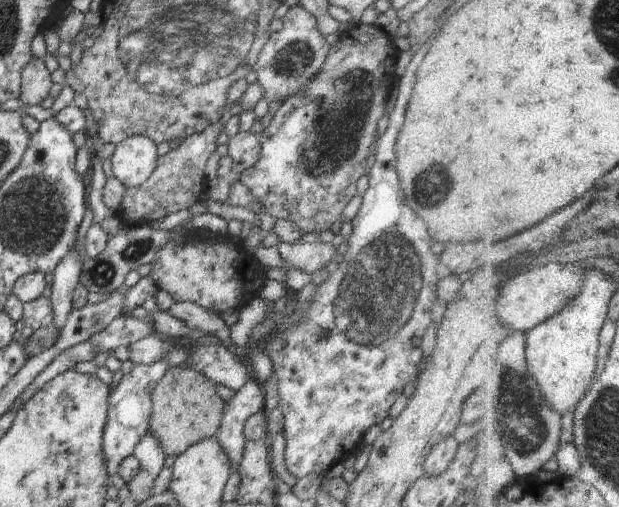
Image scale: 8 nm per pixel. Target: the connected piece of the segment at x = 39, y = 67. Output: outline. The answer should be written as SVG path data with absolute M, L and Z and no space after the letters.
M32 57L22 71L20 98L26 105L39 105L52 87L51 74L43 59Z

